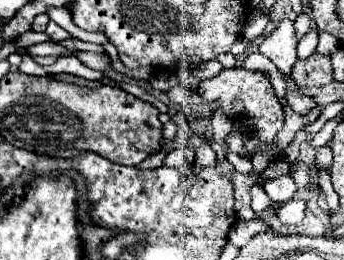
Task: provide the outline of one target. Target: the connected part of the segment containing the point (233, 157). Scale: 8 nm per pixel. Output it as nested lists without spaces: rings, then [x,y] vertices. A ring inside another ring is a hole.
[[[225,141],[225,157],[227,157],[227,160],[234,166],[237,172],[243,174],[251,173],[251,161],[245,158],[240,158],[238,154],[231,151],[229,145],[227,145],[227,141]]]

